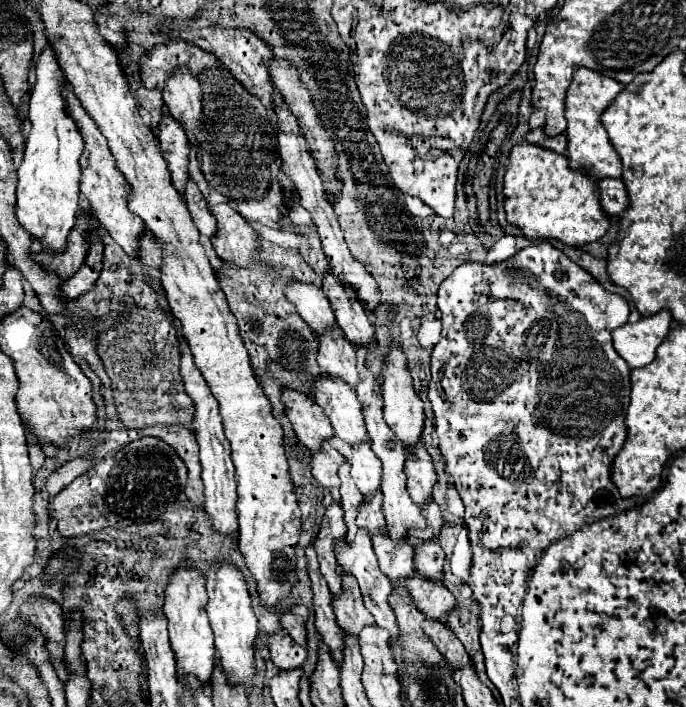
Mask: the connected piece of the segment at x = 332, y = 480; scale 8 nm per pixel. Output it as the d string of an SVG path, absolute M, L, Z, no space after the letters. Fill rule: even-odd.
M326 441L320 453L312 455L312 475L324 489L340 487L338 469L344 463L344 457Z

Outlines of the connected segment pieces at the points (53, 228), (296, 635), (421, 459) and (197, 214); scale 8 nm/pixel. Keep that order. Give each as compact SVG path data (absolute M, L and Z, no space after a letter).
M48 41L46 47L42 49L38 63L36 63L36 81L32 87L32 97L30 97L30 135L26 139L26 149L24 149L24 157L22 163L18 167L18 187L16 187L16 217L18 221L24 225L24 229L28 229L34 237L42 239L52 251L62 251L66 237L70 233L70 229L74 227L76 221L76 209L80 203L80 155L84 149L84 141L80 137L80 129L76 125L76 121L68 115L68 103L64 103L64 87L66 79L64 73L58 65L56 59L56 51L52 47L52 43Z
M296 605L290 613L282 615L280 619L290 637L302 647L306 647L306 621L308 621L308 609L304 605Z
M420 441L420 449L416 449L416 457L412 461L406 461L406 475L408 475L408 493L412 501L424 509L432 501L432 489L438 481L438 475L434 471L432 459L424 449L424 443Z
M190 179L188 185L186 185L184 199L186 199L188 211L190 211L190 215L192 215L194 225L198 227L198 231L200 231L202 235L214 237L214 235L216 235L216 219L214 219L214 215L210 213L206 199L202 197L200 189L196 187L196 183L194 183L192 179Z

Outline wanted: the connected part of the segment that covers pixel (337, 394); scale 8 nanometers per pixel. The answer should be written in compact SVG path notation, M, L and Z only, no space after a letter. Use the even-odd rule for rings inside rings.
M324 377L320 385L316 385L314 401L324 409L330 417L332 427L336 429L336 437L350 445L362 445L368 441L368 431L364 425L364 409L356 399L356 391L342 381L332 381Z

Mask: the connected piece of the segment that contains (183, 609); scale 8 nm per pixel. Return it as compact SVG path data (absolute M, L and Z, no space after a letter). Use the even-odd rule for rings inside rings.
M178 569L170 577L170 585L166 587L166 603L164 603L164 615L168 619L168 631L170 631L170 647L176 657L176 669L178 677L186 679L188 675L196 677L204 689L212 687L212 671L216 665L216 649L214 649L214 637L208 625L208 617L204 613L206 605L206 579L196 569Z

